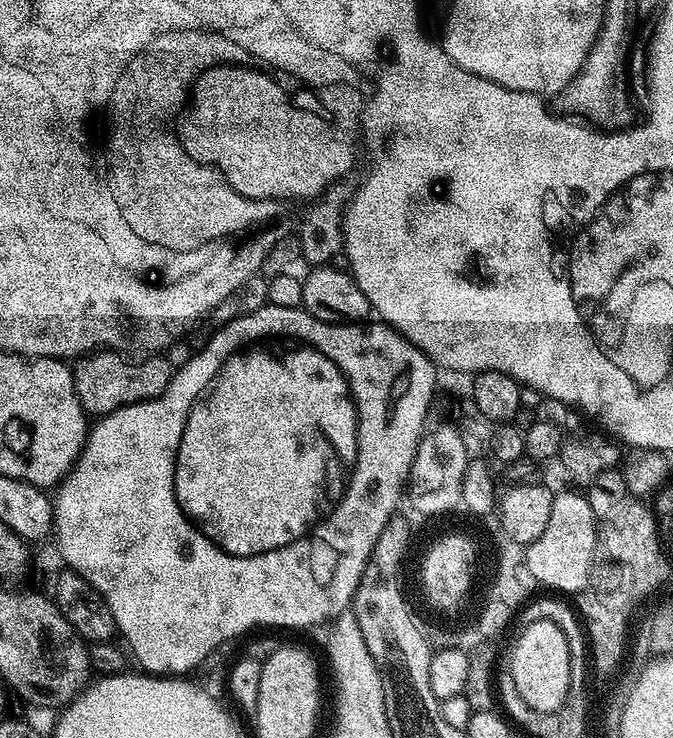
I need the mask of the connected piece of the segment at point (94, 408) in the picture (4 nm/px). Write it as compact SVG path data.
M104 350L99 354L85 354L71 365L74 390L89 417L108 416L122 406L152 400L155 396L162 395L166 386L172 383L174 370L163 355L145 355L141 364L128 364L125 368L120 368L116 359L118 356L115 351Z

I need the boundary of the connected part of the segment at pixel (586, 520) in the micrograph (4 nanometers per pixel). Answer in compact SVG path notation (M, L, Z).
M563 490L555 493L546 530L534 538L534 542L526 545L529 549L528 565L532 565L530 573L534 574L540 586L553 588L556 592L580 593L580 584L584 584L584 572L592 573L592 526L597 521L583 491Z

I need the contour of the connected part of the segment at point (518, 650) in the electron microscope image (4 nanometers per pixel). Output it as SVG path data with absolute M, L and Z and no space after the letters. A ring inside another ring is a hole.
M542 618L525 626L524 633L512 648L510 667L514 674L514 686L518 686L518 694L522 694L526 706L534 706L534 710L543 712L553 712L563 706L574 667L572 658L574 651L559 623Z

